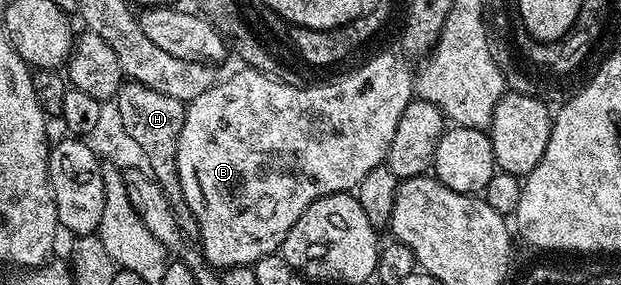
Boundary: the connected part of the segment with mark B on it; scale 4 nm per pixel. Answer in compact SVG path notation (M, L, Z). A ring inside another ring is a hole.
M375 55L364 67L356 69L352 75L339 79L336 83L323 83L320 87L293 86L254 69L239 71L227 80L216 82L201 97L186 104L185 125L181 125L181 137L177 145L177 173L181 181L181 189L185 193L185 201L189 201L189 209L199 222L198 242L203 243L203 255L218 269L229 267L245 267L254 265L258 259L266 255L276 254L282 248L289 229L317 201L326 195L342 195L356 190L373 169L384 166L387 150L393 141L393 133L397 133L397 121L401 121L401 113L411 104L413 98L413 71L407 68L406 58L398 59L395 55Z

